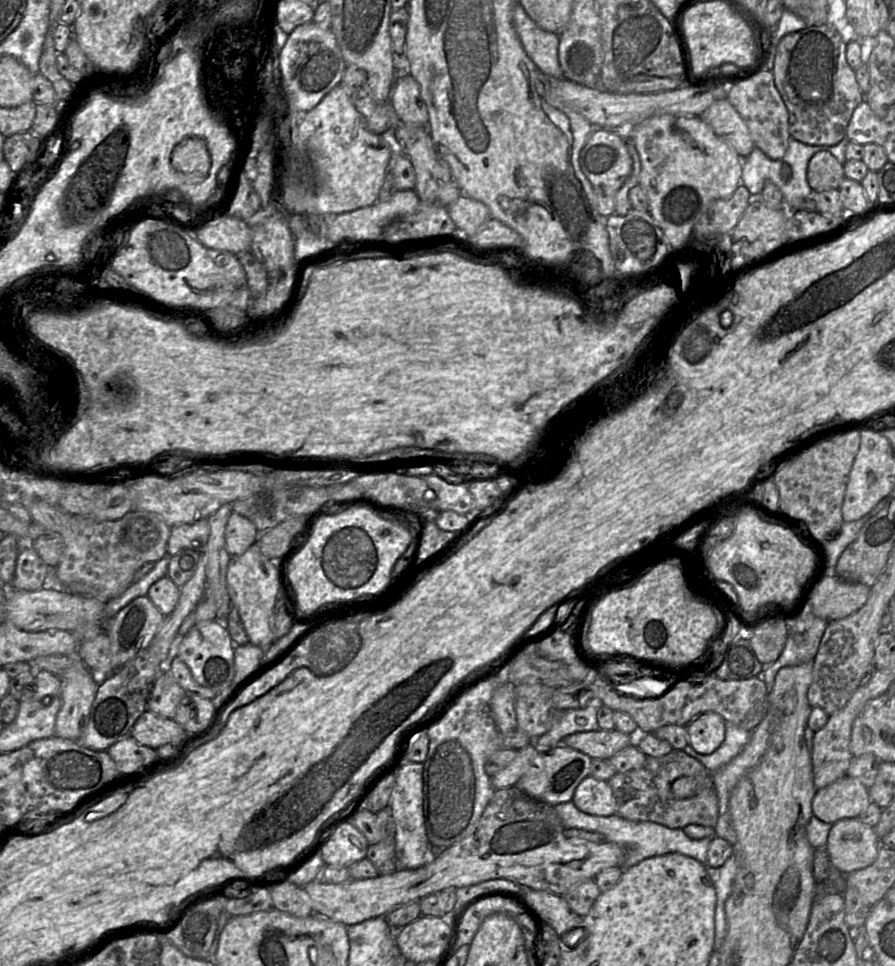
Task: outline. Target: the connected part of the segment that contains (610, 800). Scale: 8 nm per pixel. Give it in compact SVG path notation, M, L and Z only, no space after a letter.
M585 777L575 788L573 804L582 812L595 816L617 814L617 803L608 781Z

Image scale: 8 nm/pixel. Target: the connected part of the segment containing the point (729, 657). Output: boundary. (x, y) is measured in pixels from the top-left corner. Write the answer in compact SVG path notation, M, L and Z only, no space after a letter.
M737 637L714 675L722 680L740 680L757 676L763 670L748 639Z

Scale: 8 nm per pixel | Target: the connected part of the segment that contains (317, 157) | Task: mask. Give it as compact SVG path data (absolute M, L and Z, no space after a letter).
M341 85L335 86L321 101L306 112L302 117L293 117L293 114L285 113L285 121L290 121L289 142L280 139L273 167L273 191L272 198L279 204L286 215L318 216L324 214L340 214L359 208L370 206L378 201L378 194L388 171L388 164L392 155L392 146L385 140L382 134L371 132L363 116L356 110L349 96Z

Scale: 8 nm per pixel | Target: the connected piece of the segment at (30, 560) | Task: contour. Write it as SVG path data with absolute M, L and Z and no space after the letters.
M18 538L18 557L14 578L7 585L15 591L34 591L42 587L43 582L52 569L37 554L31 538Z

